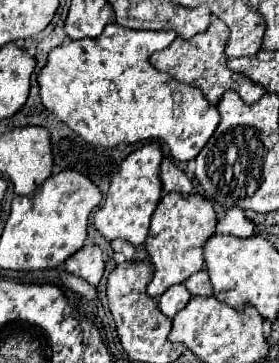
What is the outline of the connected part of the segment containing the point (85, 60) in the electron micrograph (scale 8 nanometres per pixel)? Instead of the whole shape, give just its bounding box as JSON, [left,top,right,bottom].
[38,24,220,162]

